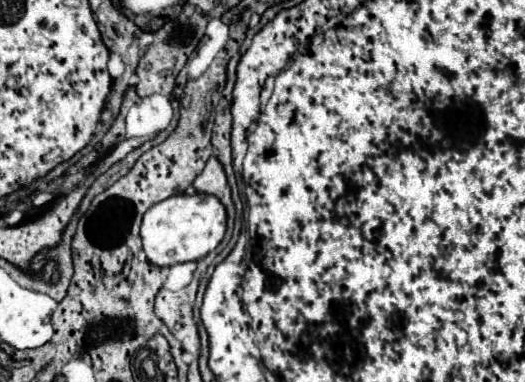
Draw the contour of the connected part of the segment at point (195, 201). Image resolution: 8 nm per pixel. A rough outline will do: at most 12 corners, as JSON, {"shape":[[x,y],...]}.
{"shape":[[175,194],[145,212],[143,250],[157,266],[219,246],[219,198]]}

